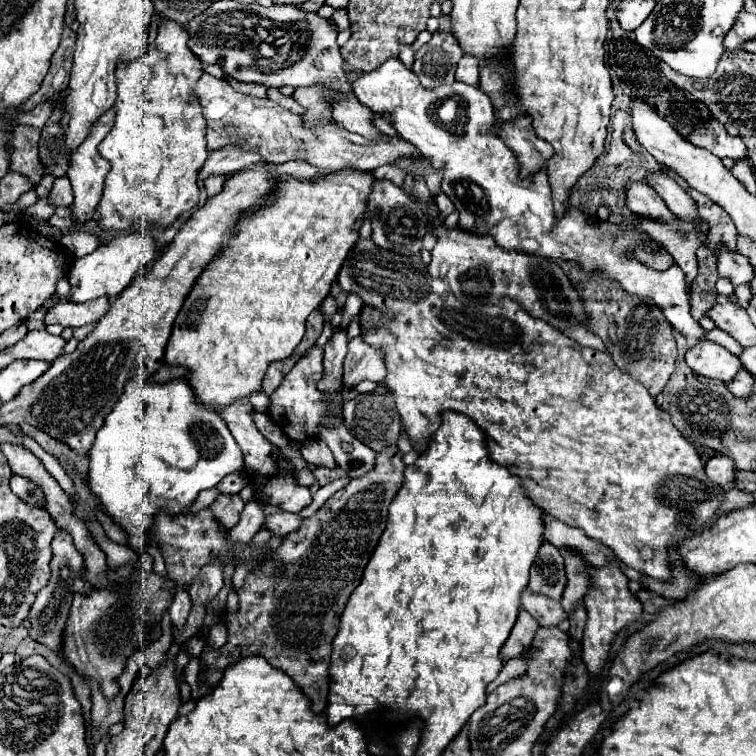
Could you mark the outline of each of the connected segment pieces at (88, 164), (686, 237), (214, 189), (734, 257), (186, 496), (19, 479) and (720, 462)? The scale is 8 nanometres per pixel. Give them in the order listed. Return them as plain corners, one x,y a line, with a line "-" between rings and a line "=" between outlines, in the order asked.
107,110
107,114
103,114
103,118
99,118
99,122
95,122
95,126
91,126
91,138
87,138
87,142
83,142
83,146
79,146
79,150
75,150
73,158
71,158
71,166
67,170
67,176
71,180
71,186
73,186
73,194
75,194
75,202
73,202
73,216
79,224
87,222
97,204
99,204
99,198
103,194
103,182
105,182
105,176
107,176
107,170
111,170
111,162
107,162
97,146
99,142
109,134
111,126
113,126
113,118
115,118
115,112
113,110
=
639,218
640,230
646,232
655,241
663,244
681,270
685,270
687,282
693,282
697,276
698,263
695,258
695,250
701,246
699,238
695,236
693,222
685,222
681,218
675,218
675,222
657,222
651,218
=
213,176
213,178
207,178
205,180
205,192
207,192
207,196
211,198
211,196
215,196
215,194
219,194
221,192
221,188
223,188
223,176
=
719,244
717,248
709,248
717,260
717,270
719,276
731,280
735,286
751,282
751,274
753,274
753,266
749,262
747,256
733,252
727,248
727,244
=
151,376
129,378
125,392
99,428
89,450
89,458
89,486
103,502
103,508
115,520
115,524
129,534
129,542
135,550
143,550
147,546
147,534
153,524
153,516
159,510
177,514
179,510
191,506
201,490
213,488
227,474
243,470
243,454
227,430
223,416
211,404
197,400
187,378
173,378
161,384
153,382
=
17,474
11,476
11,490
13,490
21,500
25,500
25,502
29,502
29,504
35,504
35,506
43,506
43,504
45,504
45,502
43,502
45,496
43,496
41,488
35,486
31,480
27,480
27,478
23,478
23,476
17,476
=
719,454
719,456
713,456
707,464
705,464
705,470
707,470
707,476
711,480
715,480
717,484
721,484
725,490
733,486
733,478
735,478
735,462
731,462
731,458

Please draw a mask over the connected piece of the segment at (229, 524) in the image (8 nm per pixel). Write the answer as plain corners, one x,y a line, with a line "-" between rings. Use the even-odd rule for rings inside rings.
221,494
209,508
213,510
215,518
225,526
225,528
233,528
239,522
239,514
243,510
243,500
239,498
239,494

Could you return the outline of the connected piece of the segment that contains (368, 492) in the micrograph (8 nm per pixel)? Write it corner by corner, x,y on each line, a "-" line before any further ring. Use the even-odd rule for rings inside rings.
389,446
387,450
377,452
377,462
375,462
375,470
367,472
361,478
353,478
345,488
341,488
339,492
335,492
311,518
305,518
301,528
287,534
283,544
271,554
273,562
265,564
265,570
257,570
253,574
249,574
245,578
245,584
241,586
239,594
239,610
233,616
225,618
225,626
227,626
227,644
211,650
209,646
205,646
203,654
201,654
201,662
207,666
207,674
205,674
205,682
209,686
215,686
221,676
223,670
235,662
239,662
245,656
265,656
265,660
283,670
285,674
289,674
295,684
311,698
313,710
325,712
327,708
327,696
329,696
329,664
331,664
331,642
337,634
339,628
339,616
351,596
351,592
355,590
355,586
361,580
363,568
369,562
369,556
373,552
373,548
377,546
379,536
385,530
385,522
387,522
387,508
395,496
395,492
401,488
403,484
403,472
405,472
405,464
401,462
401,450
397,446
-
271,566
283,566
283,578
277,584
273,584
273,580
269,578

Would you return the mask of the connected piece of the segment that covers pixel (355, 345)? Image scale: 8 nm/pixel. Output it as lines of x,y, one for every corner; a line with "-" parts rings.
363,334
349,340
343,384
353,388
361,380
383,382
385,374
387,374
387,366
383,364
383,350
375,350
373,346
367,346
367,342
363,342

